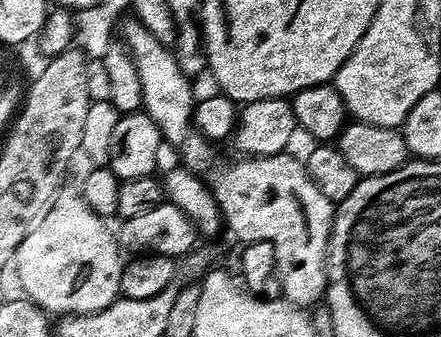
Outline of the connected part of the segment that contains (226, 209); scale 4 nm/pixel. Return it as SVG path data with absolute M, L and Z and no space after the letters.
M135 18L125 19L124 24L124 37L122 37L123 43L127 45L132 53L134 62L138 66L138 78L142 78L142 94L144 95L144 107L143 111L147 112L148 116L155 122L160 128L161 137L165 141L168 140L174 147L180 151L179 163L185 168L189 168L194 173L204 174L204 171L208 168L208 176L206 175L207 183L210 185L214 198L218 202L220 207L220 214L224 218L224 222L227 231L232 231L234 235L240 239L240 242L249 244L250 242L270 242L270 246L274 246L274 258L276 259L276 275L280 278L280 290L283 299L287 300L289 304L295 304L297 306L309 306L308 304L316 304L325 299L326 289L328 286L328 237L332 234L332 218L334 215L334 204L326 198L326 194L322 194L318 190L318 186L314 186L314 182L308 176L307 167L303 163L300 164L294 157L288 156L287 151L282 151L276 156L250 156L247 158L236 158L233 164L212 164L212 148L208 137L203 136L200 133L199 128L194 123L194 99L192 100L192 84L193 81L189 77L184 75L184 71L176 65L176 57L165 45L158 42L158 38L154 38L154 34L150 34L150 30L146 30L146 26L142 26L136 21Z

